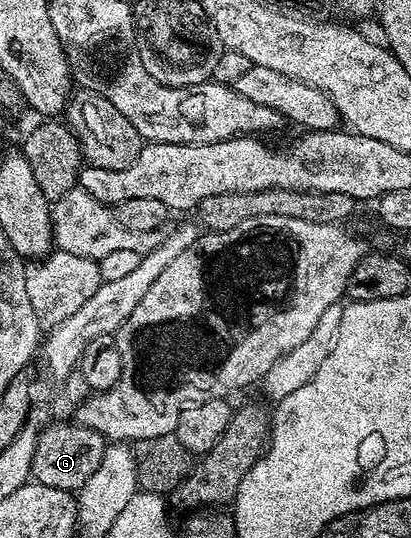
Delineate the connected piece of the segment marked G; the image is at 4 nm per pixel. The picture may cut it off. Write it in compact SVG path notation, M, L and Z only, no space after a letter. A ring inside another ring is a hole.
M76 420L51 421L36 444L35 458L32 460L30 470L33 481L48 488L77 492L85 487L86 481L94 475L96 468L100 468L100 460L104 460L107 445L107 439L103 438L100 432Z

